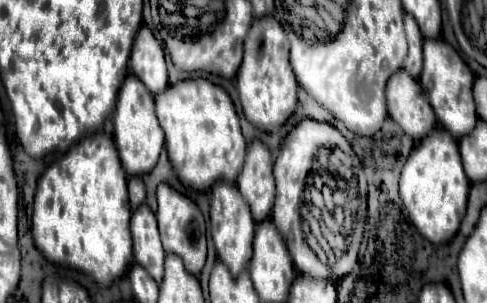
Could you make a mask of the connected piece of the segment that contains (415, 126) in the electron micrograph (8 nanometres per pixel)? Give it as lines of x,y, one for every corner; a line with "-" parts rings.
404,68
390,76
386,100
390,118
394,118
414,140
424,138
436,126
434,110
422,92
422,84
418,84
418,80

